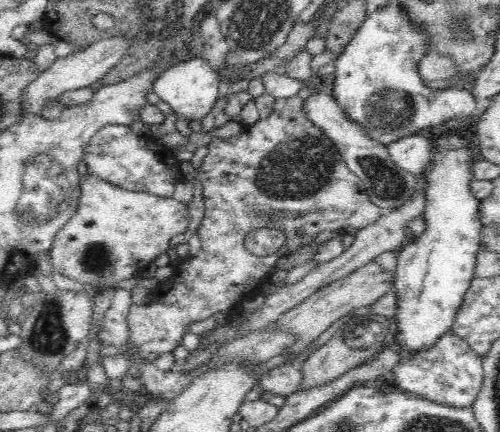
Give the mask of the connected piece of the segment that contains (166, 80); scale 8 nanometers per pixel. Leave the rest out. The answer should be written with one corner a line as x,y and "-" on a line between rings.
201,57
169,66
155,81
153,89
161,100
168,103
171,109
189,120
202,120
213,109
219,97
218,73
211,64

